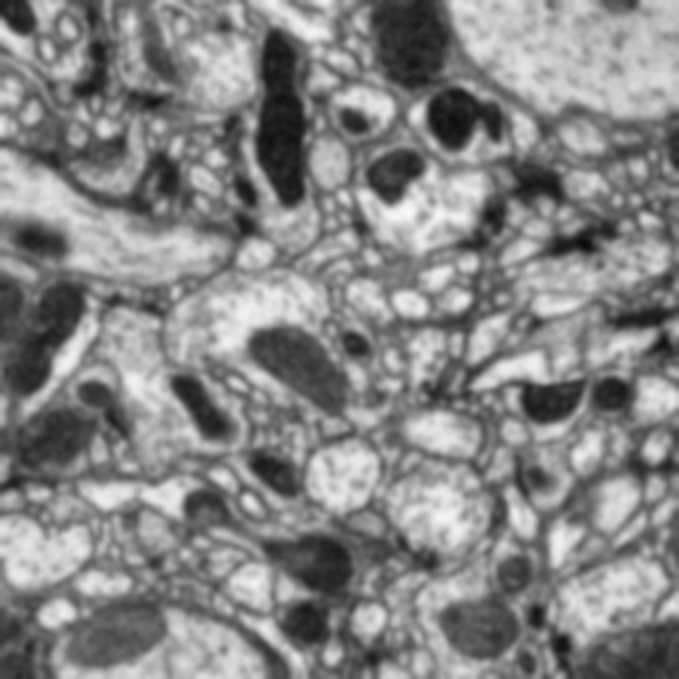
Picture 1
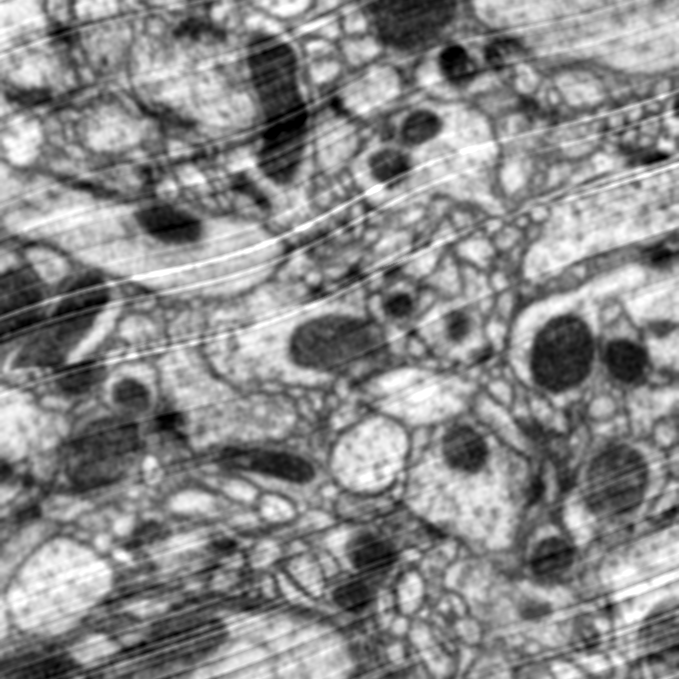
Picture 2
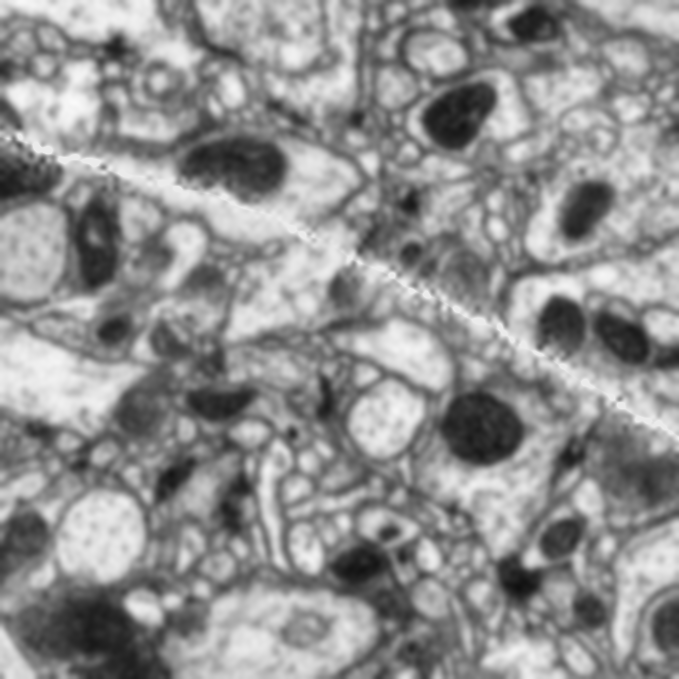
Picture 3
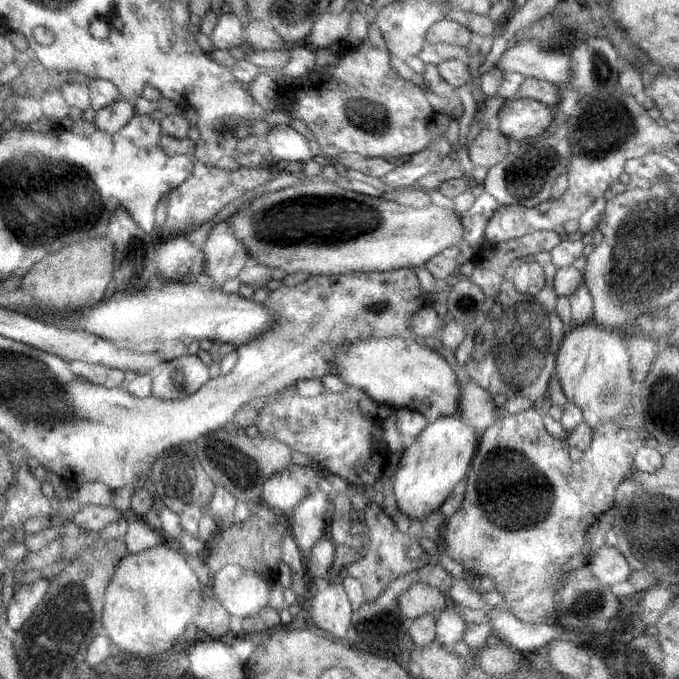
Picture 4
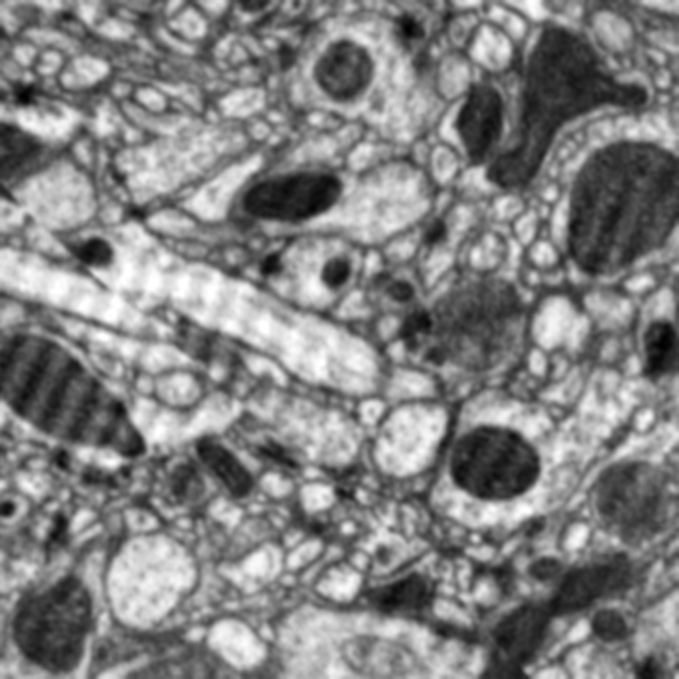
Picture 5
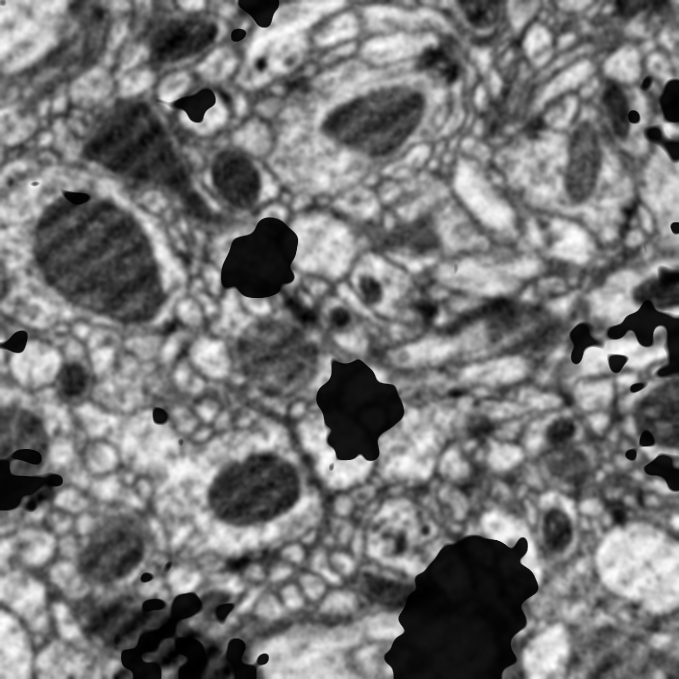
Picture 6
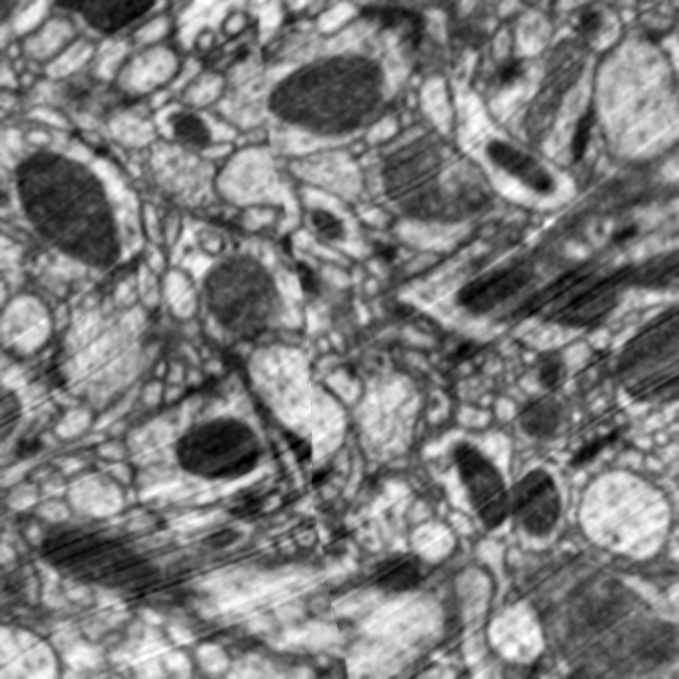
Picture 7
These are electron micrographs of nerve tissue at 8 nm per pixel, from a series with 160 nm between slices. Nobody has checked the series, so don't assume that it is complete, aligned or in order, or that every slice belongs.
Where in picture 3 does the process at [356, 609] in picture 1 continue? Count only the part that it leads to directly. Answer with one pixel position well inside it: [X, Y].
[428, 558]

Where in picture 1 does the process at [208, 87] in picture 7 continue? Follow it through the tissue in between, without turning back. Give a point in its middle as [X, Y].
[329, 163]

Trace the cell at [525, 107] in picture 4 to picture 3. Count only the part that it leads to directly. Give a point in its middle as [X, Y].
[438, 56]

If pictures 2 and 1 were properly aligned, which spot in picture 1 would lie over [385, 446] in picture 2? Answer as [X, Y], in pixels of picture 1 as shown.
[366, 467]

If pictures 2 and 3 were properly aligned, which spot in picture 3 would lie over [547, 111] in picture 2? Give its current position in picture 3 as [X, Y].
[601, 90]

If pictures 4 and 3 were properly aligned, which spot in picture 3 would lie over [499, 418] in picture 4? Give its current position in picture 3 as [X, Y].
[461, 366]

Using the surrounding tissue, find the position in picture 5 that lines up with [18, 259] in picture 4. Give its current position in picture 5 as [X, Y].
[7, 228]

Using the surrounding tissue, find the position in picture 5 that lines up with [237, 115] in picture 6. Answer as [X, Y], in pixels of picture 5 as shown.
[473, 51]

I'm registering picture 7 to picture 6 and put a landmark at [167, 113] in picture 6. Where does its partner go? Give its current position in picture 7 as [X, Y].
[125, 70]

